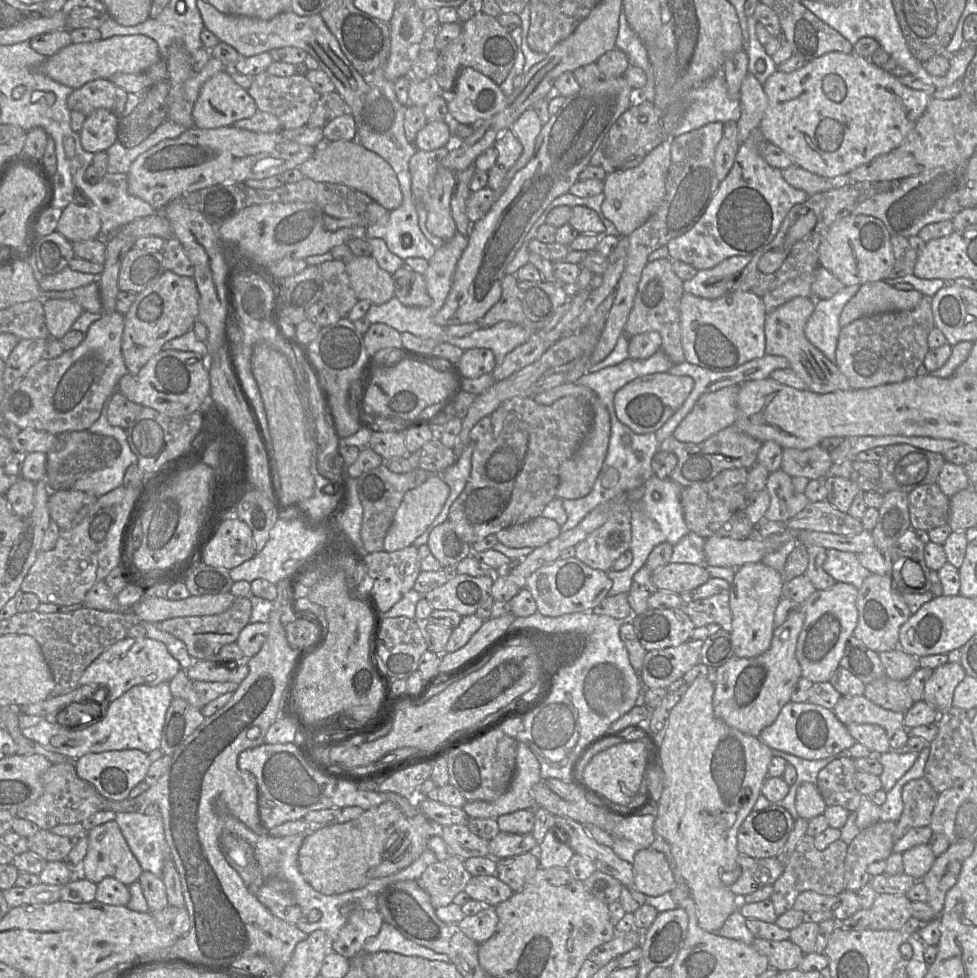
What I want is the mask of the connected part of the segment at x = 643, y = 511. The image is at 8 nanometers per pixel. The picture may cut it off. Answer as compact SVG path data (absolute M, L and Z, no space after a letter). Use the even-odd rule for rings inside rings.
M653 474L640 488L626 493L628 494L628 504L632 512L629 550L632 553L633 560L630 566L622 571L614 571L612 569L607 571L607 576L613 582L608 596L629 592L634 575L646 565L649 554L657 545L668 542L674 546L690 532L684 519L681 504L682 489L683 487L680 484L670 478L660 479ZM654 492L658 492L661 495L660 500L654 500Z

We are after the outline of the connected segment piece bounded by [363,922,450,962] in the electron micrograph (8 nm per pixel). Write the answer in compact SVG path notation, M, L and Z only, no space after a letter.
M387 922L382 924L381 929L376 936L367 939L363 949L365 954L381 951L395 952L405 956L418 956L429 960L450 962L450 958L447 955L437 953L409 940Z

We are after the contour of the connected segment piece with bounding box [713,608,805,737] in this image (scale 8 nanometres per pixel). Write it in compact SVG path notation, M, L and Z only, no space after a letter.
M800 608L775 628L768 650L749 658L734 656L717 668L713 708L719 719L754 737L759 737L764 728L775 722L783 706L791 701L793 687L802 677L797 643L804 621L805 613Z

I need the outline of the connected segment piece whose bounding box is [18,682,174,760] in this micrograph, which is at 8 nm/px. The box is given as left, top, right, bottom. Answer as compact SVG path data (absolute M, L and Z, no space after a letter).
M168 682L156 686L137 685L111 701L106 715L100 721L80 730L71 730L59 724L50 724L44 717L19 714L22 734L45 749L76 760L86 754L136 749L148 754L159 749L167 709L174 697Z

